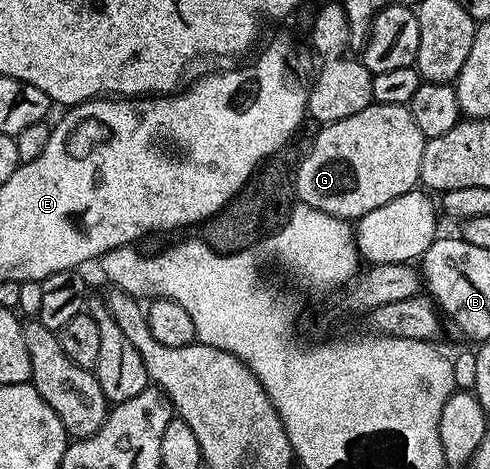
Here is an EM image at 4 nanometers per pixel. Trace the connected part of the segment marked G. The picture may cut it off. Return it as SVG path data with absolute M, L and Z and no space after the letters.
M372 103L364 111L356 111L356 115L348 115L348 119L331 121L319 129L322 130L315 135L306 158L298 169L296 165L296 197L301 204L333 217L357 219L376 211L376 207L384 207L384 203L392 203L396 195L404 195L419 184L420 159L428 139L416 127L416 119L412 119L407 106Z

